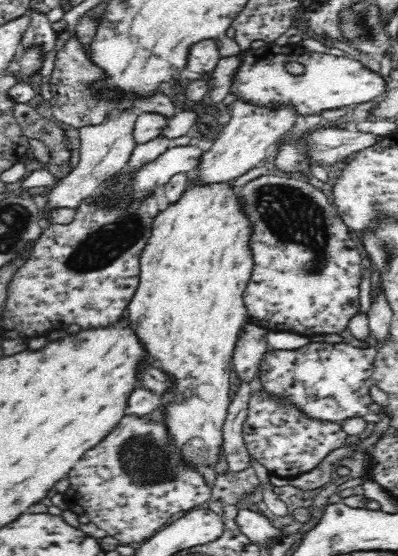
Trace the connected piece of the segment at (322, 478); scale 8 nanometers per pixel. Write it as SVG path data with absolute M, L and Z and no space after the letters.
M339 447L332 450L313 470L303 472L303 474L299 474L295 478L289 478L289 485L297 487L300 491L312 491L323 487L330 483L331 474L339 465L339 460L349 457L351 452L353 452L351 447Z

